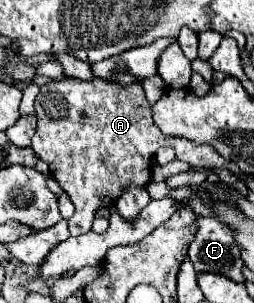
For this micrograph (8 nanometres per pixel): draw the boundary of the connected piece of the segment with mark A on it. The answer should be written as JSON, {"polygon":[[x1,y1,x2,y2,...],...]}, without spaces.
{"polygon":[[66,78,60,82,48,82,40,86,40,94,36,96,36,132,32,136,30,148,34,154,44,160,50,166,50,174,54,180,66,190,66,194,72,198,76,212,68,220,70,222,70,234,80,236,90,232,94,214,98,208,112,206,124,188,128,186,146,186,150,182,150,162,160,146,174,146,176,156,182,162,188,162,190,166,198,166,204,170,216,170,226,166,226,160,208,144,194,144,186,138,172,138,164,136,152,122,150,104,144,98,144,90,138,82,130,86,120,86,106,80,78,80,78,78]]}

